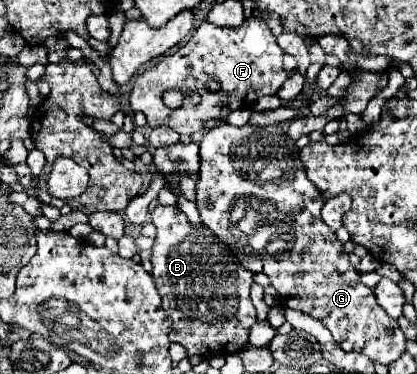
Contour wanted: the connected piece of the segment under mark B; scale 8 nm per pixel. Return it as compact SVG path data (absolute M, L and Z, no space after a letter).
M156 206L150 214L158 230L152 246L152 278L162 296L162 306L166 306L166 314L172 318L170 342L182 344L190 356L224 356L240 352L248 344L250 328L256 322L256 308L250 302L254 274L238 264L230 248L224 246L220 238L214 238L206 226L192 226L178 206Z

